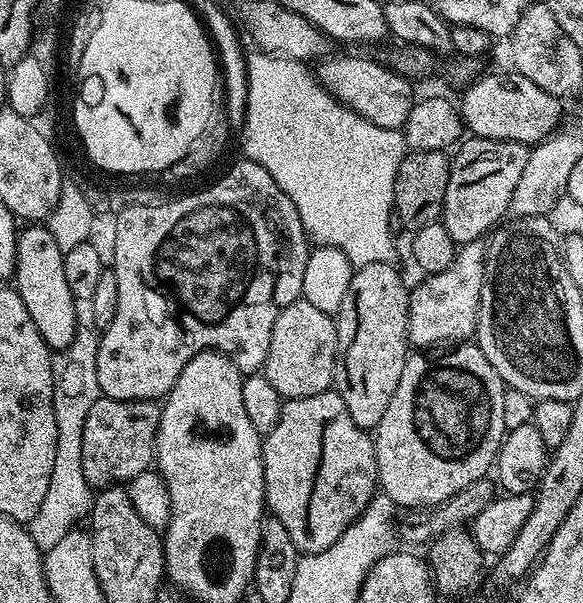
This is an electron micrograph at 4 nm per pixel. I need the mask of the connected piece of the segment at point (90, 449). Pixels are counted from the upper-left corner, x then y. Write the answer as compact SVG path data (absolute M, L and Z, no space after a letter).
M103 396L96 401L94 408L90 408L90 416L86 416L86 428L82 428L82 472L91 486L94 488L103 488L117 484L127 484L131 482L134 476L138 476L138 472L147 470L153 465L156 456L156 433L160 427L160 411L161 407L157 405L155 401L123 402L122 400L114 400L113 398L106 398Z

